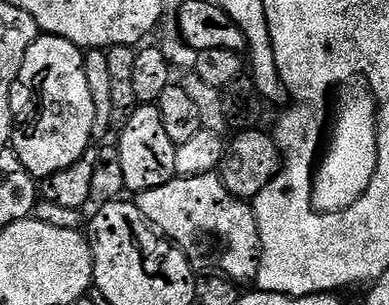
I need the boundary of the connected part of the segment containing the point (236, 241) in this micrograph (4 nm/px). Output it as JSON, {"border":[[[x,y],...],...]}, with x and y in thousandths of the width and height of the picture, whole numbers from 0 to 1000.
{"border":[[[555,567],[496,580],[450,577],[437,600],[416,600],[416,613],[386,613],[386,626],[347,636],[344,666],[404,764],[429,777],[478,833],[496,882],[563,889],[609,928],[656,925],[668,885],[671,836],[658,708],[648,698],[645,669],[620,659],[617,649],[591,639],[591,626],[581,626]]]}

